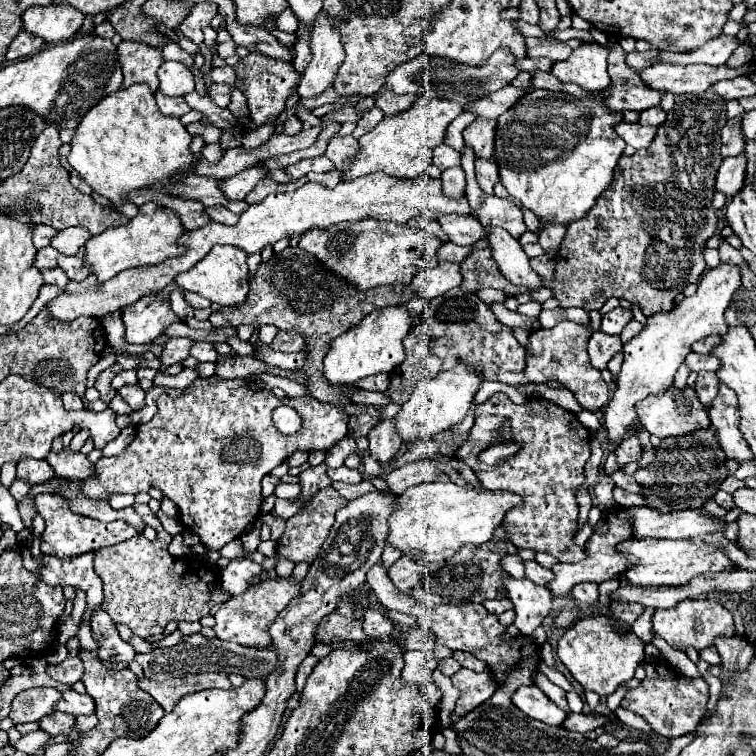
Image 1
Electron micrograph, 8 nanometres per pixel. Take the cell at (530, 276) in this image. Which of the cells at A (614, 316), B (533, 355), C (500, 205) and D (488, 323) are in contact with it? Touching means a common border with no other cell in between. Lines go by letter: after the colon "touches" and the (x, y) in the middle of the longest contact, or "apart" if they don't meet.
A: apart
B: apart
C: touches (504, 230)
D: apart

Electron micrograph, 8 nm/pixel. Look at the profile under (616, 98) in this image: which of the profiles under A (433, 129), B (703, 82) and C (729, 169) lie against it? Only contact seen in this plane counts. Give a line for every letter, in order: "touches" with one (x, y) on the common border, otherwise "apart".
A: apart
B: touches (646, 85)
C: apart

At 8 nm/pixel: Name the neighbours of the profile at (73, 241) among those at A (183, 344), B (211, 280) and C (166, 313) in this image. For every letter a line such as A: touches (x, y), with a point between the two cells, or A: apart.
A: apart
B: apart
C: apart

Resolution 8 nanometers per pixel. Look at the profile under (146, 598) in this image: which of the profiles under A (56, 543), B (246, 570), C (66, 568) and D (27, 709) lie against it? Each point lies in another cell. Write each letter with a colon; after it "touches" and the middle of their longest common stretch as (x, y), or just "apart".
A: touches (116, 543)
B: touches (220, 587)
C: touches (100, 578)
D: apart

